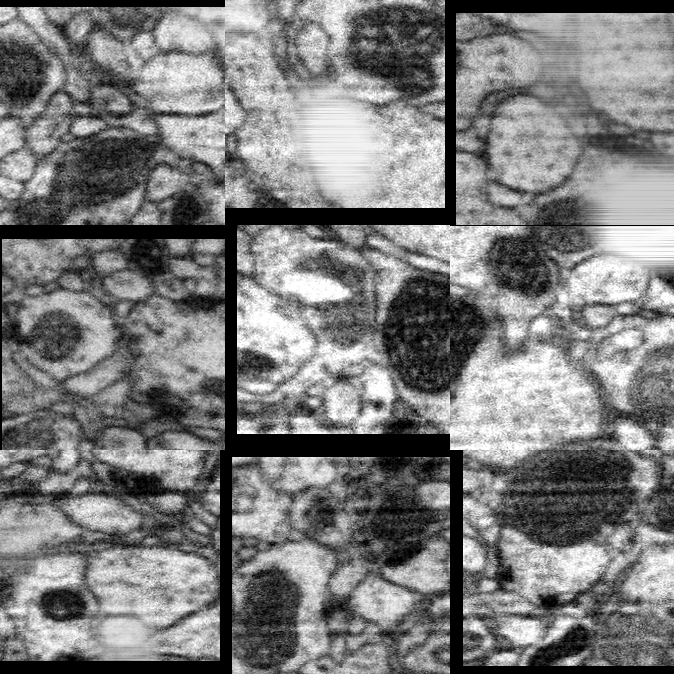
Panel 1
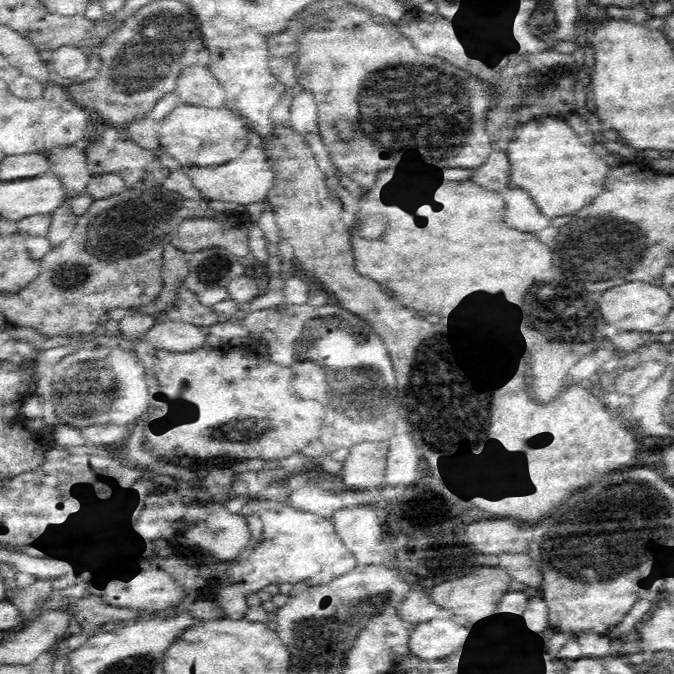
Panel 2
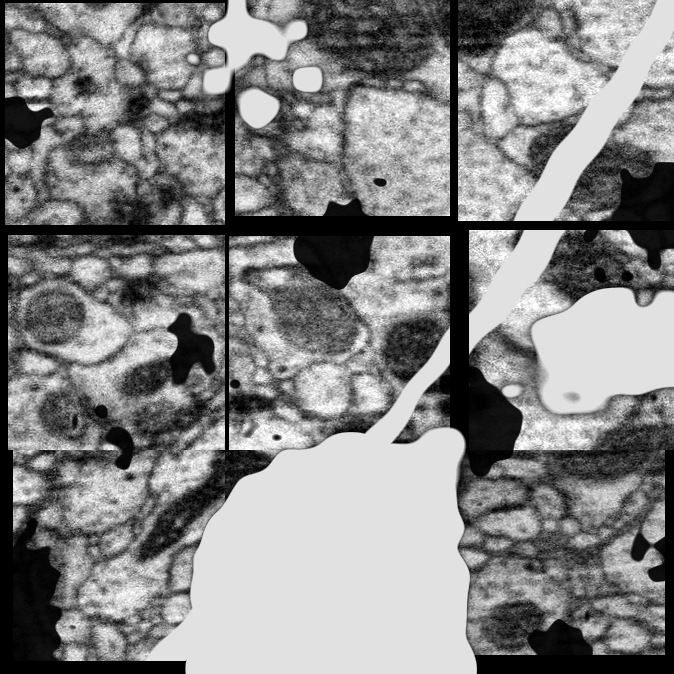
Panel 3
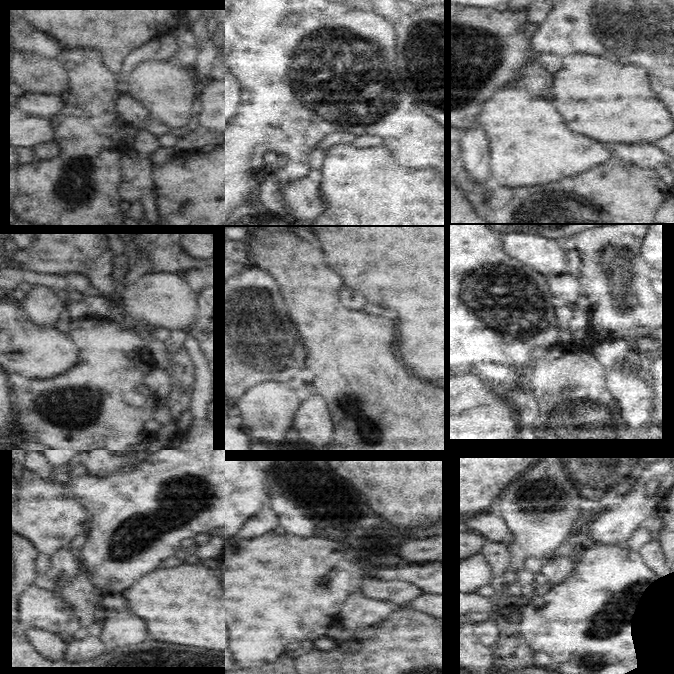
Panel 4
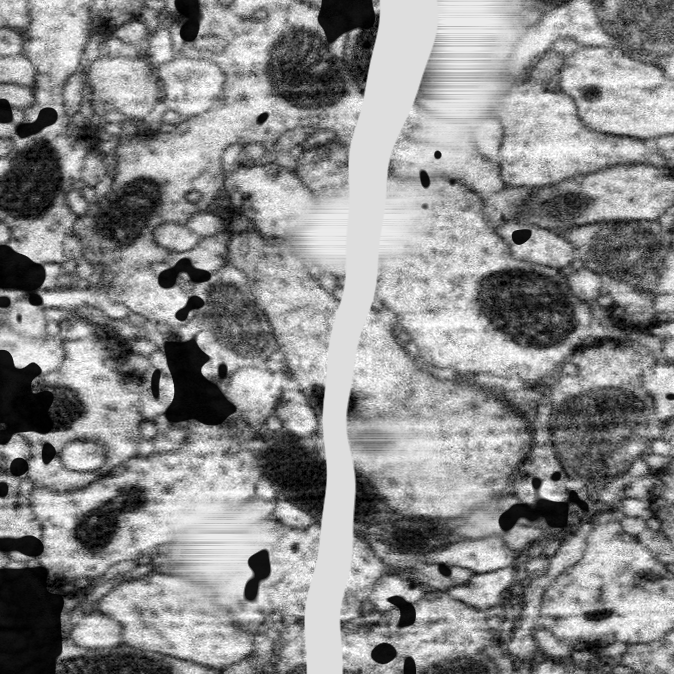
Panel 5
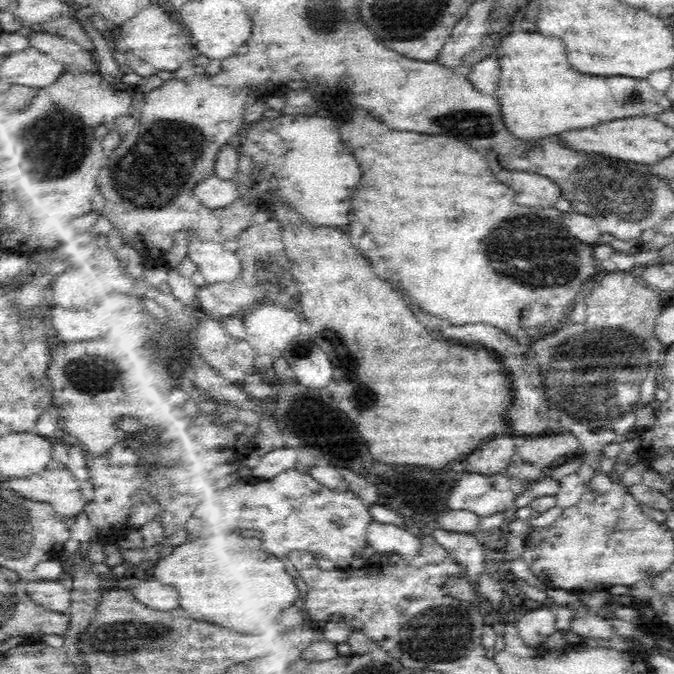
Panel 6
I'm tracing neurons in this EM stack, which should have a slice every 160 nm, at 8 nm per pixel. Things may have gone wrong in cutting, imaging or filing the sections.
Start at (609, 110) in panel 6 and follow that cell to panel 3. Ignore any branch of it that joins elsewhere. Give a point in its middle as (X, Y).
(547, 84)

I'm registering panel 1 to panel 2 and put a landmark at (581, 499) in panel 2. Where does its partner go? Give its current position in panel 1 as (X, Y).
(549, 458)

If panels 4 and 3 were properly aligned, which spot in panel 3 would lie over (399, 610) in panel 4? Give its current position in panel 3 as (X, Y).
(484, 557)

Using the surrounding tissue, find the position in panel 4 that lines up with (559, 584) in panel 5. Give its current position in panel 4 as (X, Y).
(549, 603)

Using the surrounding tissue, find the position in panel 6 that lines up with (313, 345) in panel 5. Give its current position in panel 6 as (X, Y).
(340, 291)

